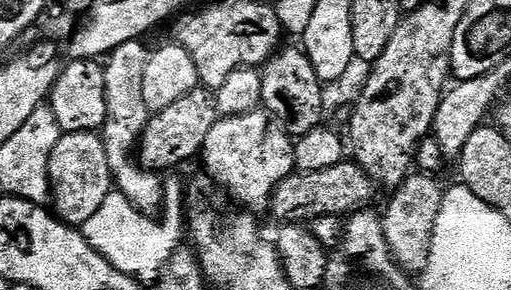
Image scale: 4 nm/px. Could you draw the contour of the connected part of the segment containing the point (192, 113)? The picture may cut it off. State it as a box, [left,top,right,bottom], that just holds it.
[137,85,220,173]

